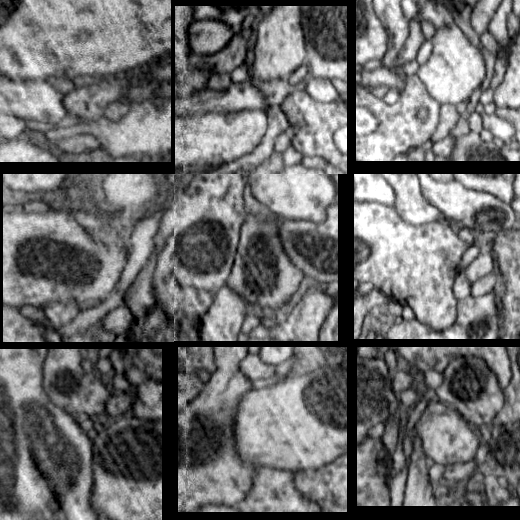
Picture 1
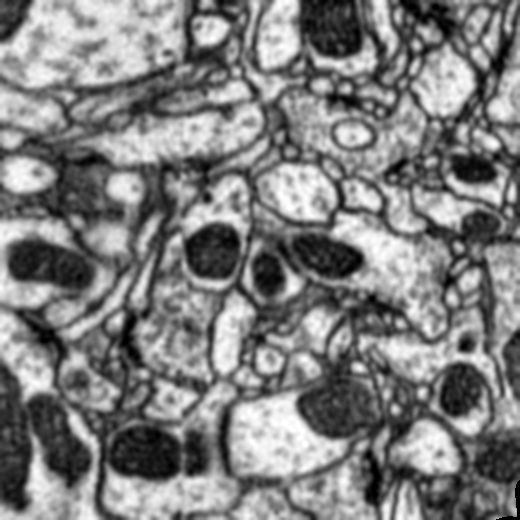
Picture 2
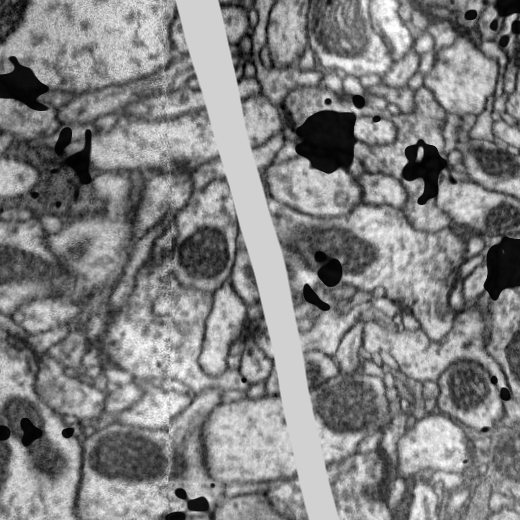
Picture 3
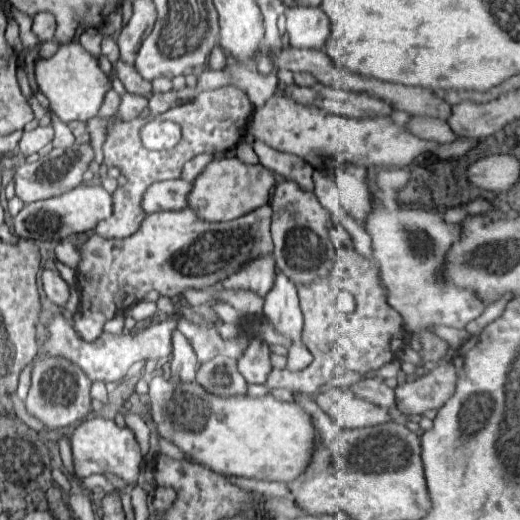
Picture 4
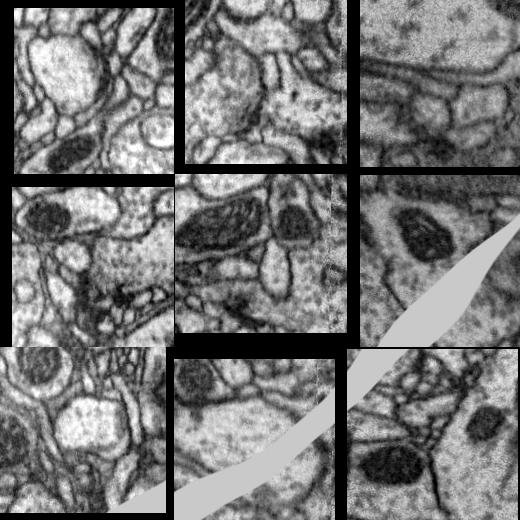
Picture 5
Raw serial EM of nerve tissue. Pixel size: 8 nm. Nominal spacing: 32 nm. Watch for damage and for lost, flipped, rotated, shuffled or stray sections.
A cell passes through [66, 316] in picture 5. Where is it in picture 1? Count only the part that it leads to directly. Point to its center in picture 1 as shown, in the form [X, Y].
[485, 263]

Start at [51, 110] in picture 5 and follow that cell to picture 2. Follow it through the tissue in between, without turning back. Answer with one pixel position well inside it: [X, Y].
[490, 142]

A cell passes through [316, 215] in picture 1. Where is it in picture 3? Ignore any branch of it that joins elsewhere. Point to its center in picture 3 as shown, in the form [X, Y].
[319, 186]

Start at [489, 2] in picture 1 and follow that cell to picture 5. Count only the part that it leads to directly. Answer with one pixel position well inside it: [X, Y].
[36, 14]

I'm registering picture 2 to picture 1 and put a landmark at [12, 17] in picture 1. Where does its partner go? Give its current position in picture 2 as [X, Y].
[14, 29]

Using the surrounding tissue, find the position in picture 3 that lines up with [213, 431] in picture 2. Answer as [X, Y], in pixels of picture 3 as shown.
[201, 434]

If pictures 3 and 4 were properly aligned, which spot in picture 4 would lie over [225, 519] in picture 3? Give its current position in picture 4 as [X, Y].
[282, 516]

